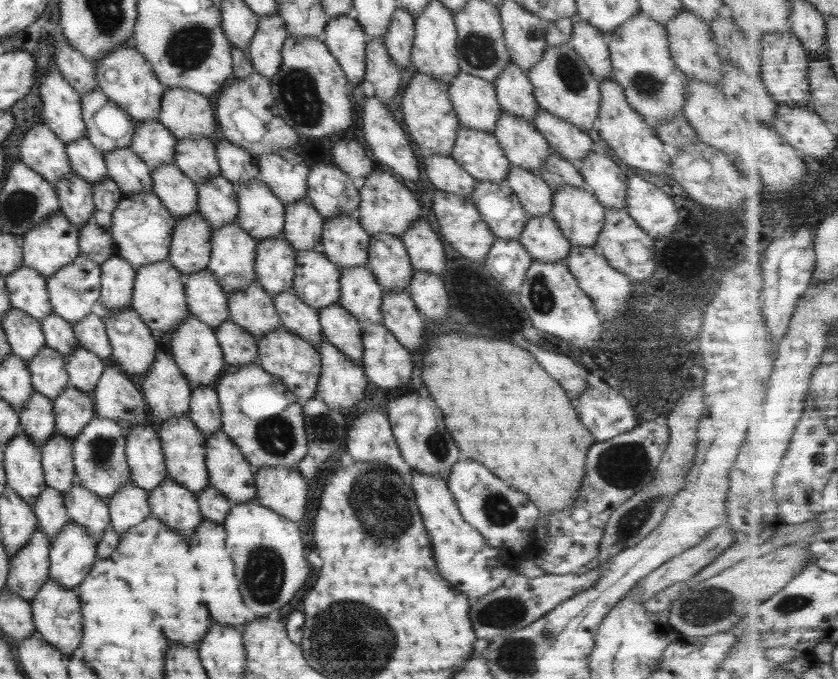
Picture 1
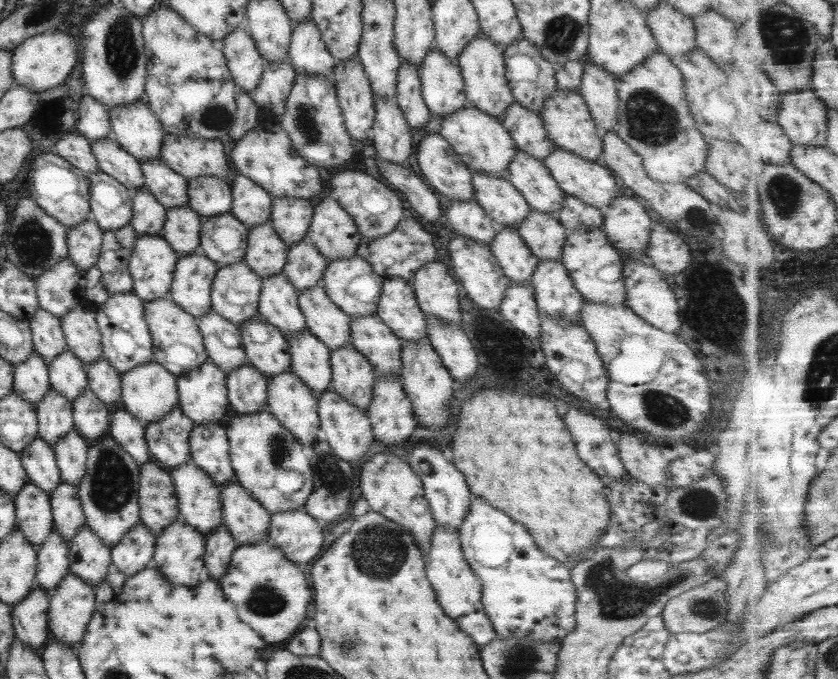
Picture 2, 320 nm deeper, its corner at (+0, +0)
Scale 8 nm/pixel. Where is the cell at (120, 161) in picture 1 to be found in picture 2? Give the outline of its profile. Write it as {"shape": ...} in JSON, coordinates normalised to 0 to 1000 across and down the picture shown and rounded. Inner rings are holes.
{"shape":[[[171,278],[156,281],[156,324],[154,330],[163,346],[192,345],[198,308],[187,299],[185,290]]]}

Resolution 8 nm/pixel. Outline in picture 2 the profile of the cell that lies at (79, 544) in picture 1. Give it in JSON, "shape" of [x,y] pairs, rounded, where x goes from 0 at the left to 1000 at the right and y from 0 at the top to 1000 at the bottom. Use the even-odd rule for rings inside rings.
{"shape":[[[81,842],[74,853],[68,866],[57,876],[56,925],[58,935],[70,946],[76,946],[85,951],[88,959],[94,951],[103,922],[115,897],[112,882],[112,865],[95,851],[92,851],[86,842]]]}

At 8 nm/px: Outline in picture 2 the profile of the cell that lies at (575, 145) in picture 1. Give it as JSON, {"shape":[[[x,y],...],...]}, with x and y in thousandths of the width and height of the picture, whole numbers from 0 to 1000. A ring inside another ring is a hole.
{"shape":[[[661,215],[661,219],[655,224],[655,230],[647,234],[647,240],[662,265],[665,275],[674,287],[712,309],[727,305],[740,281],[734,272],[733,258],[723,246],[714,242],[711,236],[698,236],[692,230],[686,230],[683,224]]]}

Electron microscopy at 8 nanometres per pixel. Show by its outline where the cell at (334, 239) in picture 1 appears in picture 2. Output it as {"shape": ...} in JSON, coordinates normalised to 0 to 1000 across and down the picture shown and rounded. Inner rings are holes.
{"shape":[[[425,374],[415,380],[401,380],[390,384],[383,420],[397,449],[414,467],[443,465],[447,458],[447,448],[428,445],[414,433],[414,418],[419,415],[419,409],[431,406],[431,404],[443,404],[443,399],[442,389]]]}

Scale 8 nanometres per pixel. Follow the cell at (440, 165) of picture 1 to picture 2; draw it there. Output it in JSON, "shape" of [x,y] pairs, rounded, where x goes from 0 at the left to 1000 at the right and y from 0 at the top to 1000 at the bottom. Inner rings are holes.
{"shape":[[[567,295],[536,297],[536,306],[533,306],[529,315],[539,343],[548,346],[548,349],[557,349],[557,352],[564,352],[564,355],[569,355],[569,358],[582,361],[586,352],[588,352],[588,348],[591,348],[592,333],[588,325],[579,317],[579,311],[569,302],[569,297],[567,297]]]}

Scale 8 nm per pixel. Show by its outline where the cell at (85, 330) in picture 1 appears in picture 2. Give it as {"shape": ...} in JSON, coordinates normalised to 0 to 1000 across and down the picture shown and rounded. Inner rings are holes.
{"shape":[[[119,524],[104,536],[103,571],[126,599],[135,601],[143,589],[143,551]]]}

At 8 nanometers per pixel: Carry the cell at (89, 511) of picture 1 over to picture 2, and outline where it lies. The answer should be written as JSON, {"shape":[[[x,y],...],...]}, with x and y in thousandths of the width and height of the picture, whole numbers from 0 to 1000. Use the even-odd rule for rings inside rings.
{"shape":[[[98,772],[81,798],[80,825],[81,842],[86,842],[92,851],[113,866],[128,845],[131,829],[131,806],[125,804],[119,792],[107,784],[103,772]]]}

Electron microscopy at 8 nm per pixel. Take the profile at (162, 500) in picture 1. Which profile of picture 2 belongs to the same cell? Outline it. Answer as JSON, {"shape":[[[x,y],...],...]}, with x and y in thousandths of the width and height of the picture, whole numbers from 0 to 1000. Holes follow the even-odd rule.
{"shape":[[[212,763],[205,766],[195,781],[187,786],[185,794],[184,814],[180,831],[198,851],[203,851],[208,860],[232,866],[237,857],[246,851],[243,838],[243,789],[237,786],[229,775]]]}

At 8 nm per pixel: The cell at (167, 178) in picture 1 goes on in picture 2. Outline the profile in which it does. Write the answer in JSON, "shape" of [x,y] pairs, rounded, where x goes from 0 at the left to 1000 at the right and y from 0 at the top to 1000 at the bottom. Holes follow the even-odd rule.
{"shape":[[[223,300],[199,308],[192,337],[195,352],[212,378],[237,367],[237,339],[242,321]]]}

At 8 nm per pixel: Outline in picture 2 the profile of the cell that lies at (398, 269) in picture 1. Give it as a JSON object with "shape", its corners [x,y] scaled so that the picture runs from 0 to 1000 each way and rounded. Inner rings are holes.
{"shape":[[[457,406],[445,462],[480,502],[511,504],[506,464],[500,458],[488,414],[475,406]]]}

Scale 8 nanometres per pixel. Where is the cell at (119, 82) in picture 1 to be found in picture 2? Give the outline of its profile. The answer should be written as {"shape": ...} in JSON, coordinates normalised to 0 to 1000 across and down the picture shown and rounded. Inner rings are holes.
{"shape":[[[171,143],[130,162],[129,178],[132,205],[161,236],[190,230],[195,194]]]}

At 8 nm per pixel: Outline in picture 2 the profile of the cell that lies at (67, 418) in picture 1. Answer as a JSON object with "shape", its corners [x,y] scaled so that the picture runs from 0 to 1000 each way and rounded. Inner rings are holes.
{"shape":[[[86,630],[76,638],[62,660],[72,707],[91,717],[101,698],[103,667],[106,654]]]}

